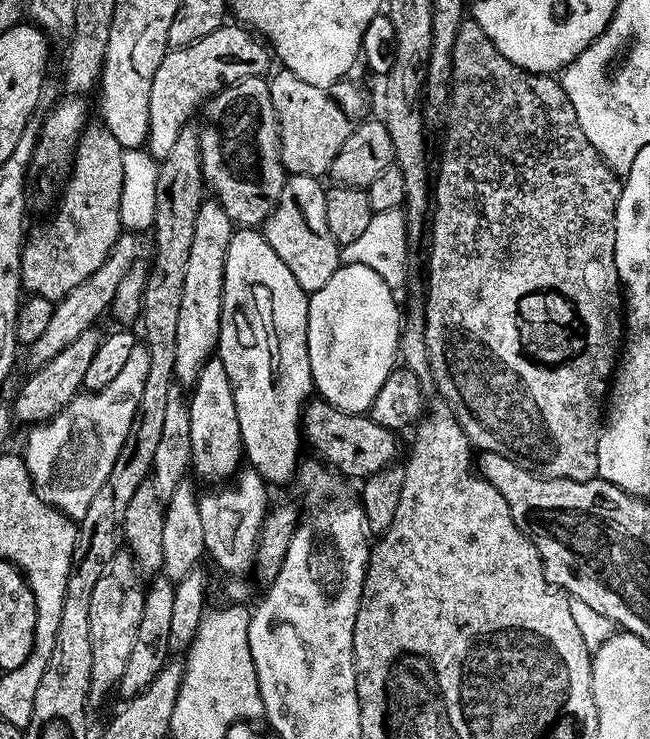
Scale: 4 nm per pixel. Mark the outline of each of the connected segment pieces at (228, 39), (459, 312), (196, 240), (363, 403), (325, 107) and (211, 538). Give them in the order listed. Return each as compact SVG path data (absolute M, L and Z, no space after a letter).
M236 22L224 23L214 30L214 34L198 38L198 42L190 46L171 49L162 58L158 70L154 70L154 82L150 82L147 153L157 162L164 160L184 125L193 119L192 111L196 107L197 111L205 101L217 92L227 90L232 84L241 83L251 76L264 76L271 64L274 64L274 60L265 41Z
M466 18L466 19L465 19L465 20L463 20L463 22L461 22L461 23L460 23L460 25L459 25L459 26L458 26L458 32L457 32L457 33L456 33L456 34L454 34L454 46L453 46L453 47L452 47L452 82L451 82L451 85L450 85L450 87L449 87L449 89L448 89L448 102L447 102L447 105L446 105L446 113L447 113L447 112L448 112L448 125L446 125L446 126L445 126L445 128L444 128L444 149L442 149L442 150L441 150L441 152L440 152L440 173L438 173L438 174L437 174L437 176L436 176L436 173L435 173L435 176L434 176L434 209L433 209L433 212L432 212L432 213L431 213L431 216L430 216L430 218L431 218L431 220L430 220L430 240L431 240L431 236L432 236L432 253L430 253L430 254L429 254L429 256L428 256L428 297L426 297L426 298L424 298L424 297L423 297L423 300L422 300L422 303L423 303L423 305L424 305L424 337L425 337L425 338L426 338L426 350L427 350L427 351L428 351L428 357L429 357L429 358L430 358L430 366L429 366L429 367L428 367L428 371L429 371L429 373L430 373L430 380L431 380L431 383L433 383L433 382L434 382L434 383L436 383L436 388L437 388L437 390L438 390L438 391L440 391L440 392L437 392L437 393L438 393L438 396L439 396L439 399L441 399L441 400L443 400L443 401L444 401L444 403L445 403L445 404L447 404L447 406L448 406L448 408L449 408L449 410L451 410L451 412L452 412L452 413L453 413L453 414L454 414L454 418L455 418L455 419L456 419L456 420L457 420L457 422L459 422L459 424L460 424L460 425L461 425L461 426L462 426L462 430L463 430L463 431L464 431L464 433L466 433L466 434L467 434L467 435L468 435L468 441L469 441L469 442L470 442L470 443L471 443L471 444L472 444L472 447L473 447L473 449L476 449L476 450L479 450L479 451L480 451L480 452L493 452L493 453L494 453L494 454L502 454L502 458L506 458L506 459L507 459L507 460L513 460L513 461L514 461L514 463L515 463L515 464L518 464L518 465L520 465L520 467L521 467L521 468L524 468L524 469L525 469L525 470L527 470L527 472L532 472L532 473L533 473L533 474L535 474L535 475L536 475L536 476L545 476L545 477L546 477L546 478L566 478L566 479L567 479L567 480L595 480L595 479L597 479L597 475L596 475L596 471L597 471L597 470L598 470L598 438L599 438L599 437L600 437L600 430L601 430L601 427L602 427L602 413L603 413L603 412L604 412L604 411L605 411L605 408L606 408L606 397L607 397L607 395L608 395L608 393L609 393L609 391L610 391L610 377L611 377L611 376L612 376L612 375L613 375L613 372L614 372L614 369L615 369L615 367L616 367L616 365L617 365L617 363L618 363L618 353L619 353L619 351L620 351L620 349L621 349L621 347L622 347L622 285L621 285L621 283L620 283L620 279L619 279L619 278L618 278L618 266L617 266L617 265L616 265L616 263L615 263L615 262L614 262L614 238L615 238L615 237L616 237L616 207L617 207L617 206L618 206L618 198L619 198L619 197L620 197L620 186L621 186L621 183L622 183L622 180L621 180L621 177L620 177L620 176L618 176L618 175L616 175L616 174L615 174L615 173L614 173L614 172L613 172L613 171L612 171L612 168L611 168L611 166L610 166L610 165L608 165L608 164L607 164L607 163L606 163L606 162L605 162L605 161L604 161L604 160L603 160L603 158L602 158L602 157L601 157L601 156L600 156L600 154L599 154L599 152L598 152L598 150L596 150L596 149L595 149L595 148L594 148L594 146L593 146L593 145L592 145L592 144L591 144L591 143L590 143L590 141L588 141L588 140L587 140L587 138L586 138L586 134L584 134L584 133L583 133L583 132L582 132L582 130L581 130L581 129L580 129L580 128L579 128L579 122L578 122L578 118L577 118L577 117L576 117L576 116L575 116L575 112L574 112L574 106L572 106L572 105L571 105L571 102L570 102L570 98L568 98L568 97L567 97L567 94L566 94L566 90L564 90L564 89L563 89L563 86L562 86L562 84L561 84L561 81L560 81L560 80L559 80L559 79L557 79L557 77L556 77L556 76L555 76L555 75L552 75L552 74L541 74L541 73L538 73L538 72L527 72L527 71L526 71L526 70L522 70L522 69L521 69L521 68L519 68L519 67L518 67L518 66L514 66L514 62L510 62L510 58L506 58L506 57L505 57L505 56L504 56L504 55L502 55L502 54L501 54L501 53L500 53L500 51L499 51L499 50L498 50L498 46L494 46L494 42L490 42L490 38L486 38L486 30L482 30L482 26L478 26L478 22L477 22L477 21L476 21L476 20L473 20L473 19L471 19L471 18Z
M206 198L200 203L198 218L194 218L190 258L186 258L186 282L182 282L182 307L178 314L178 343L174 354L174 374L184 386L195 384L202 366L217 351L220 342L226 250L233 231L230 214L222 210L215 198Z
M361 264L343 265L334 274L334 278L330 278L330 282L326 282L326 286L322 286L322 290L309 295L306 342L308 343L312 386L315 395L319 399L326 401L327 404L333 404L338 410L349 412L350 414L364 414L371 409L375 395L378 394L378 390L382 390L382 382L386 382L386 378L398 364L397 356L400 351L400 333L402 331L402 308L396 305L396 300L392 296L395 296L394 290L390 286L386 286L386 282L382 282L382 278L378 278L378 274L374 274L374 270L370 270L370 266L362 266Z
M280 70L276 77L268 80L270 98L274 102L274 110L280 127L280 157L285 173L293 176L323 177L331 169L334 162L334 154L342 150L342 142L350 138L350 134L356 129L360 108L356 103L360 100L360 92L354 85L345 83L343 86L323 88L322 86L310 86L310 82L302 82L298 74L287 70Z
M251 466L241 467L231 483L217 488L220 488L217 492L203 493L200 496L204 550L210 560L212 556L213 562L222 571L232 572L228 574L244 574L247 568L249 571L253 567L256 559L256 543L264 525L264 518L270 511L270 488L264 477Z

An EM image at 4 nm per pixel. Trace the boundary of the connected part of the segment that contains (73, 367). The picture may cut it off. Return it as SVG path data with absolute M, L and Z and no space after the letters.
M93 326L82 330L82 334L78 334L78 338L70 342L70 346L65 346L58 354L54 354L54 358L50 358L50 362L31 373L32 377L21 386L16 401L10 404L11 415L19 423L21 420L24 426L35 426L54 418L54 414L58 414L84 388L86 370L102 339L102 332L98 329L99 327Z

